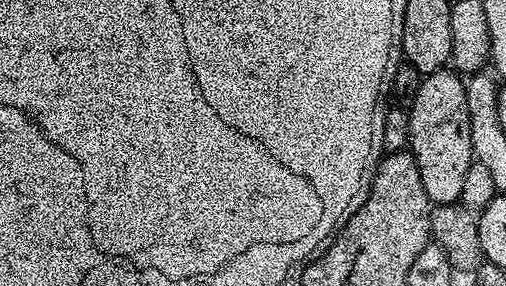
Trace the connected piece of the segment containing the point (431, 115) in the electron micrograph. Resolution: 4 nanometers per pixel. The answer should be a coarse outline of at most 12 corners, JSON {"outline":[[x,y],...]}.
{"outline":[[426,74],[409,151],[435,205],[456,204],[473,160],[464,78]]}

